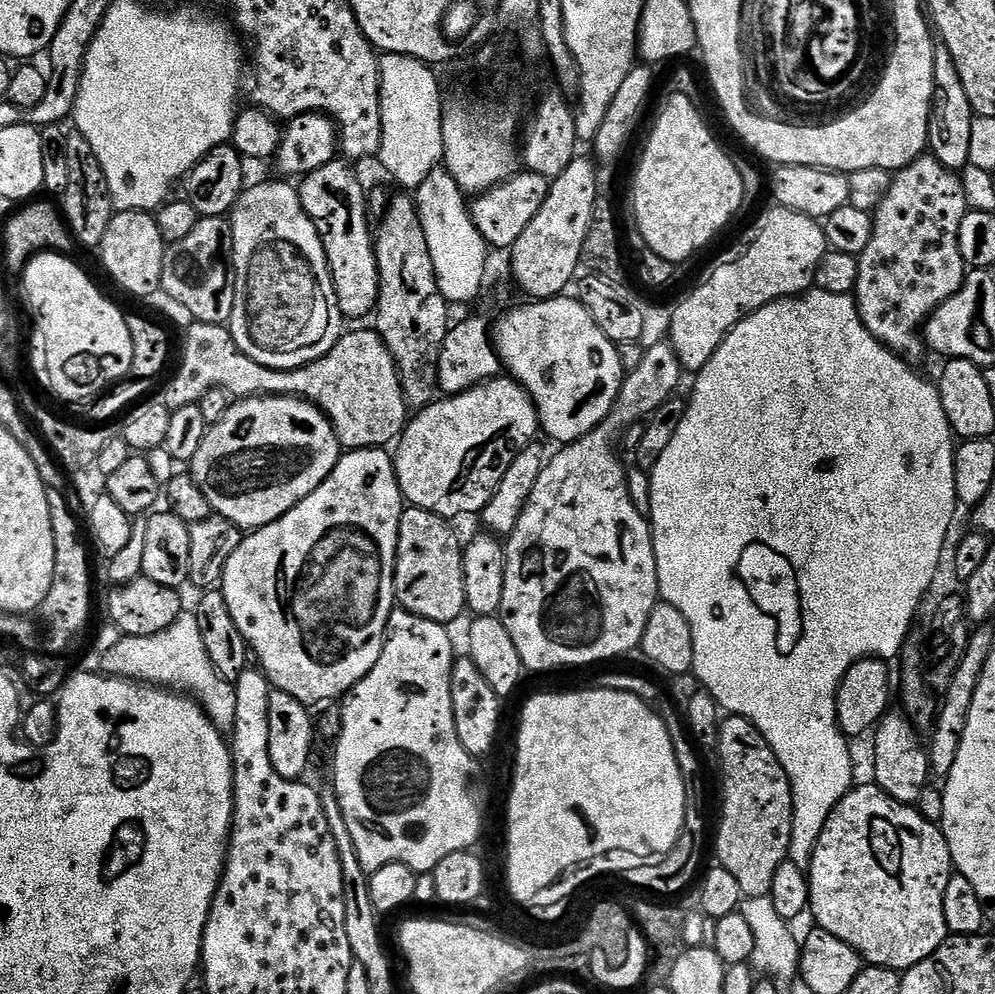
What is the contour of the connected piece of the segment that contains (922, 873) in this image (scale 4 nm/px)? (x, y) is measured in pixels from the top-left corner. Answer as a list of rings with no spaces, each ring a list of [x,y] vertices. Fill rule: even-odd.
[[[868,782],[861,788],[859,786],[853,787],[841,798],[838,806],[834,806],[830,818],[826,818],[826,826],[818,838],[818,846],[814,846],[814,854],[806,871],[808,873],[808,885],[810,886],[808,907],[810,916],[816,919],[814,921],[815,927],[834,934],[834,938],[842,938],[842,942],[846,942],[846,946],[853,948],[860,956],[861,961],[877,964],[883,968],[907,970],[914,967],[918,962],[930,958],[930,954],[934,954],[934,950],[938,950],[938,946],[942,946],[950,935],[946,926],[944,899],[946,898],[946,886],[954,874],[954,869],[950,846],[944,837],[944,829],[940,827],[939,823],[928,821],[913,805],[898,803],[893,796],[883,792],[875,782]]]

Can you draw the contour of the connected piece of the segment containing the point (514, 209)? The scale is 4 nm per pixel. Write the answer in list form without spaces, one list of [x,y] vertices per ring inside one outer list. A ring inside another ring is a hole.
[[[527,170],[517,171],[515,176],[494,185],[487,192],[479,193],[471,201],[470,211],[474,226],[493,249],[512,249],[514,242],[522,238],[522,230],[526,230],[526,226],[534,222],[538,210],[542,210],[542,202],[546,202],[549,187],[549,177]]]

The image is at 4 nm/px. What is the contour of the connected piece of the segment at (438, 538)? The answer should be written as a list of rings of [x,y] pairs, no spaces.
[[[405,507],[400,515],[400,533],[398,534],[398,550],[396,551],[396,573],[394,574],[394,590],[399,607],[410,614],[418,614],[418,618],[426,618],[430,622],[438,622],[445,626],[465,615],[466,582],[464,581],[464,548],[462,540],[456,537],[449,521],[443,516],[436,516],[430,510]]]

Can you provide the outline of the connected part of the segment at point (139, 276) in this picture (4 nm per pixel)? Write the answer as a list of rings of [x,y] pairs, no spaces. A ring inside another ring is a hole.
[[[116,212],[98,249],[104,268],[132,296],[152,296],[161,291],[166,245],[151,212]]]

